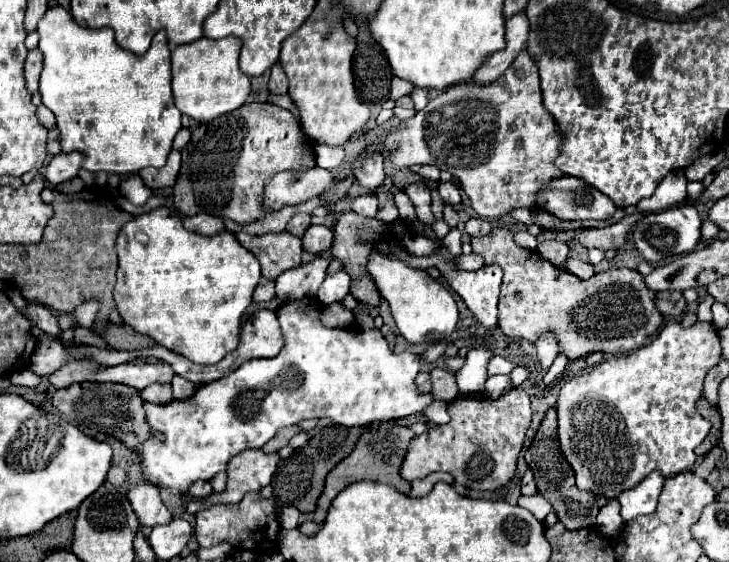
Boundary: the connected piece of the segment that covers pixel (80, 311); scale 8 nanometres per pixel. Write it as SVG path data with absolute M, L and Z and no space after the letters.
M91 300L91 302L85 302L81 306L77 306L71 316L75 318L75 322L81 326L81 328L91 328L91 322L95 320L95 314L99 310L99 302L97 300Z

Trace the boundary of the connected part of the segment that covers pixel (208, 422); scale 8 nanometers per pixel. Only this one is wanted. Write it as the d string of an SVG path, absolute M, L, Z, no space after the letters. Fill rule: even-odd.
M303 300L303 302L287 302L283 304L279 310L277 310L277 318L279 318L279 324L281 324L281 332L283 332L283 348L277 356L273 358L263 358L263 360L249 360L247 364L241 364L237 370L233 370L231 374L219 378L217 382L209 382L209 384L203 384L197 388L197 392L187 398L187 400L171 400L169 404L153 404L153 402L145 402L143 408L145 408L145 420L151 428L151 436L143 442L139 442L137 446L137 452L133 456L133 462L129 464L129 470L127 470L127 486L137 486L137 484L153 484L153 486L161 486L165 490L169 490L171 494L177 494L177 496L183 496L189 486L197 480L211 480L217 472L223 472L227 468L227 462L243 452L243 450L253 450L253 448L261 448L279 428L285 428L285 426L293 426L293 424L299 424L301 420L323 420L323 418L329 418L331 422L335 424L341 424L341 426L365 426L365 424L371 424L371 422L379 422L379 420L397 420L397 418L403 418L403 416L409 416L409 414L419 414L423 410L423 406L427 406L433 398L431 394L421 394L413 380L415 376L419 374L419 356L417 354L411 354L411 352L401 352L401 354L395 354L389 350L389 344L385 340L385 336L381 334L379 328L371 328L371 330L351 330L351 328L327 328L319 322L319 302L315 300ZM155 434L165 434L165 440L157 438Z

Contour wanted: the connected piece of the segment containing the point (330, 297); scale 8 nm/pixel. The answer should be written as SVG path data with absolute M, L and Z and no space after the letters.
M339 270L339 272L333 272L333 274L325 276L317 296L323 304L341 302L349 294L349 286L351 286L351 276L345 270Z

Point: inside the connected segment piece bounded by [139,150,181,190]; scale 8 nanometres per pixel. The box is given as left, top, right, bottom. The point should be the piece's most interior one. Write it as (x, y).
(157, 178)

